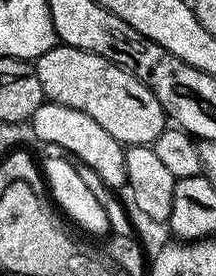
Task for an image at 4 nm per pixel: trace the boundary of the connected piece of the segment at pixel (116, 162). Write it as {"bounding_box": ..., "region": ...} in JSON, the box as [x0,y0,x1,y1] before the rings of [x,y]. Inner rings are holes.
{"bounding_box":[29,101,126,185],"region":[[[43,101],[40,109],[36,109],[34,116],[29,119],[29,123],[36,133],[39,144],[59,143],[64,149],[62,151],[69,153],[75,160],[86,159],[87,165],[94,167],[95,173],[100,178],[111,179],[112,182],[119,183],[119,185],[125,184],[126,153],[123,144],[112,139],[104,129],[100,129],[100,125],[92,121],[92,117],[59,103]]]}

